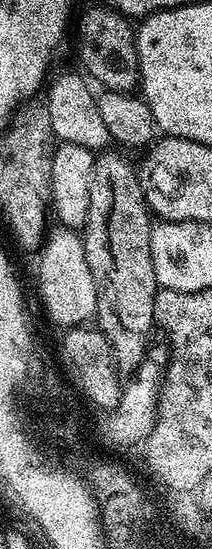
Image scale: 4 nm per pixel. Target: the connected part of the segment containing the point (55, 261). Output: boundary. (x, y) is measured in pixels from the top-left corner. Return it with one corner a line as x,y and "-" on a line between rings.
51,227
40,249
38,260
38,292
46,307
46,316
61,326
85,325
98,315
97,290
92,270
85,258
83,237
75,229

